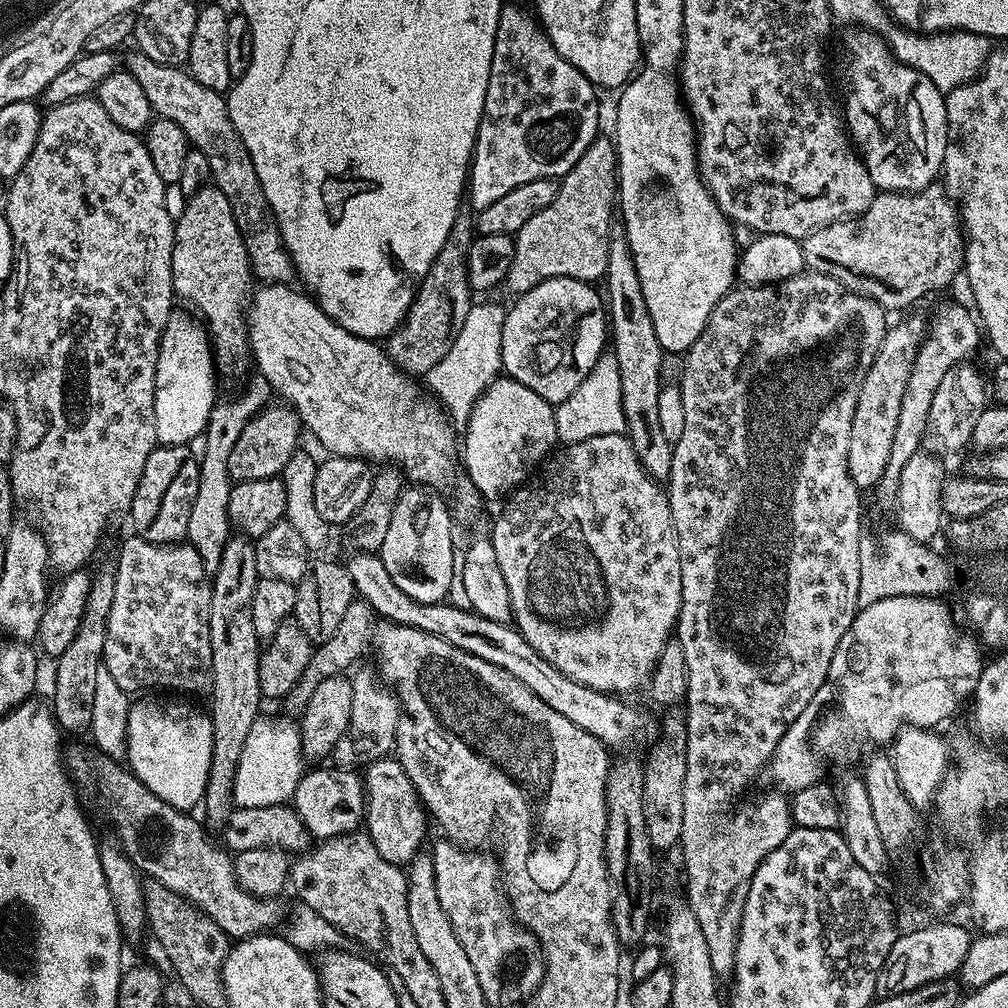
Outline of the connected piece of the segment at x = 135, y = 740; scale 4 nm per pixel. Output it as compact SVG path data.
M172 698L176 700L140 700L131 705L128 710L128 721L126 722L126 742L128 750L126 753L126 764L131 772L135 774L146 786L146 790L150 790L154 794L158 794L158 798L162 798L162 802L166 802L170 806L174 806L178 810L191 813L192 807L199 805L206 790L207 776L210 774L211 766L211 750L212 750L212 722L209 713L202 707L195 708L192 704L183 704L183 699Z

